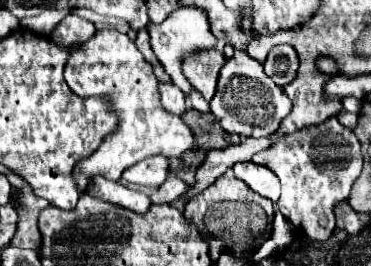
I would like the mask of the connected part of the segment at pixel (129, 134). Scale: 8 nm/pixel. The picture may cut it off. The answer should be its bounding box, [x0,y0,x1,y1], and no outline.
[66,29,196,193]

